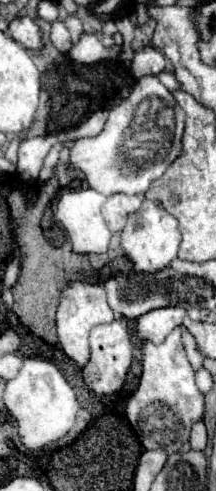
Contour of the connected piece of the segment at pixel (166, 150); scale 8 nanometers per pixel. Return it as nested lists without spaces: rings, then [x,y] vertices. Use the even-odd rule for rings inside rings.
[[[143,77],[133,87],[131,95],[109,111],[105,129],[97,137],[87,137],[75,141],[71,147],[71,157],[67,169],[79,169],[87,177],[91,189],[113,195],[143,195],[151,181],[159,179],[171,161],[183,153],[181,137],[185,129],[185,113],[173,95],[159,83],[157,77]],[[127,151],[143,151],[145,159],[127,159]]]

